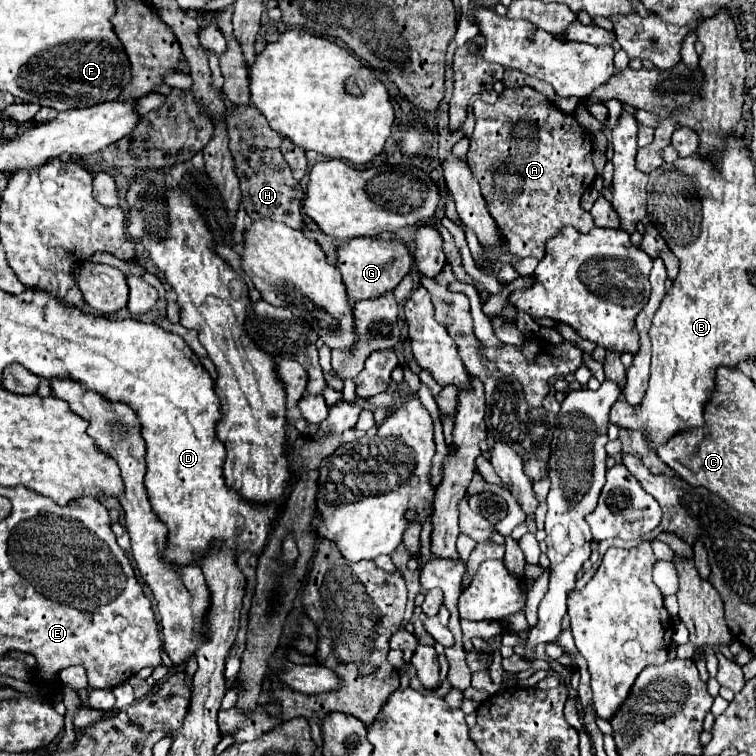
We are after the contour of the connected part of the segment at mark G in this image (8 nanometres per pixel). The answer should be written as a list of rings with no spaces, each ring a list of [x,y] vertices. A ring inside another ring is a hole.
[[[354,238],[338,248],[338,270],[348,288],[352,302],[364,298],[376,298],[388,290],[394,290],[398,282],[412,270],[414,256],[410,248],[400,240],[380,240],[380,238]]]

